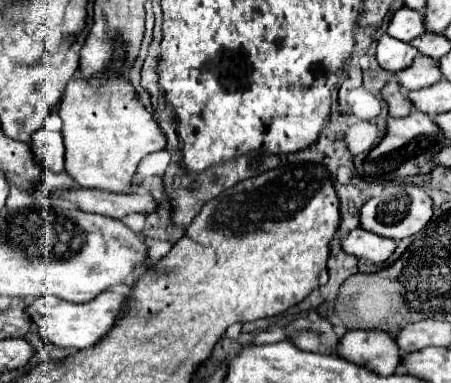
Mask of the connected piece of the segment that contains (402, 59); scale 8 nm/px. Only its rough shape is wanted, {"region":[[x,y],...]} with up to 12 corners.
{"region":[[381,35],[377,63],[387,71],[411,65],[417,51]]}

